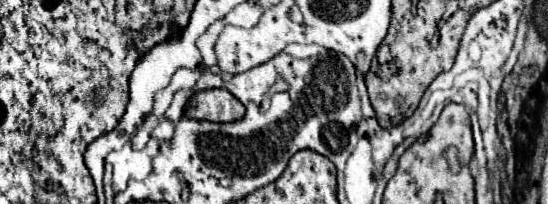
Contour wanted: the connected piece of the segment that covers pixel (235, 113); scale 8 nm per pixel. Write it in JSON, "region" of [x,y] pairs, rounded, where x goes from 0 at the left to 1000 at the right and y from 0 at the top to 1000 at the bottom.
{"region":[[[374,436],[352,456],[338,515],[338,574],[392,603],[432,593],[447,564],[447,525],[414,436]]]}

